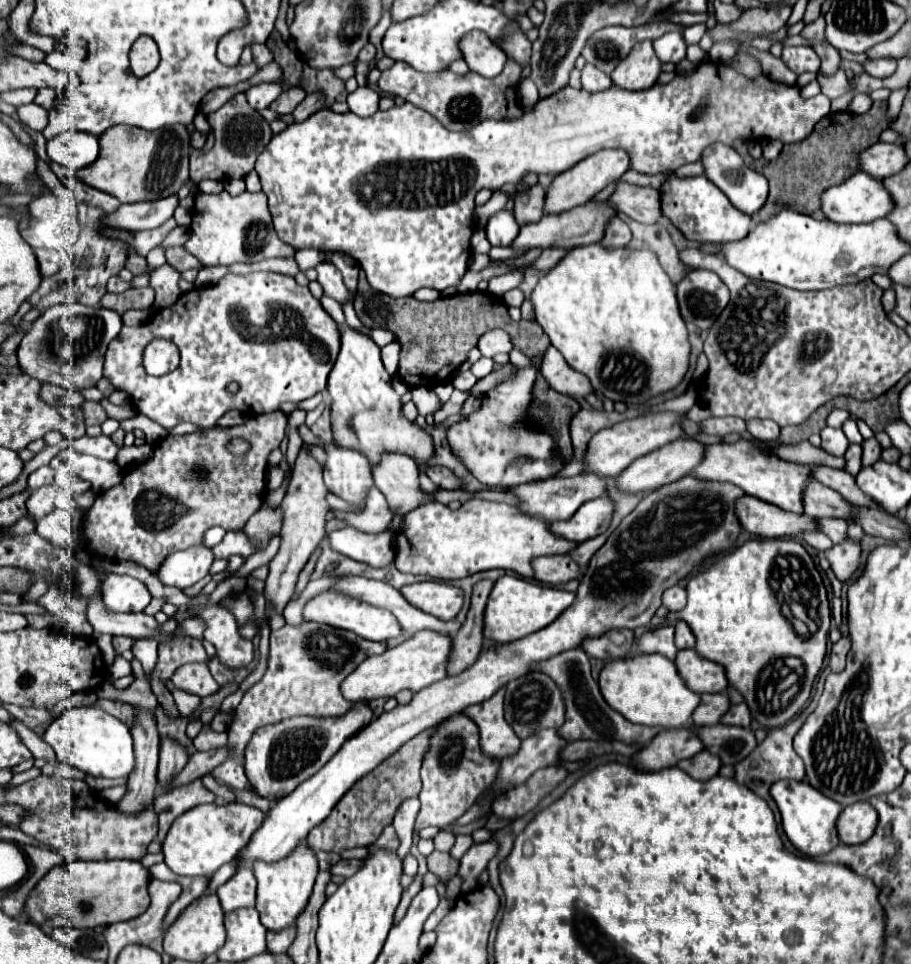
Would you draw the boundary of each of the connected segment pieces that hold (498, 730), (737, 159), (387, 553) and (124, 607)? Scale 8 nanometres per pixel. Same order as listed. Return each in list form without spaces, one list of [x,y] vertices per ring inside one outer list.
[[[505,688],[497,690],[489,700],[463,710],[479,726],[481,750],[493,758],[513,756],[521,746],[521,740],[503,718],[503,696]]]
[[[711,144],[705,148],[703,156],[701,156],[701,164],[705,168],[705,176],[731,200],[731,204],[735,208],[739,208],[745,214],[755,214],[767,200],[769,194],[769,184],[765,180],[763,174],[751,170],[745,166],[743,158],[727,144]]]
[[[341,528],[329,534],[331,548],[373,568],[391,566],[395,562],[395,534],[365,534],[355,528]]]
[[[105,576],[101,590],[107,608],[117,612],[141,612],[151,602],[151,594],[145,584],[131,576]]]

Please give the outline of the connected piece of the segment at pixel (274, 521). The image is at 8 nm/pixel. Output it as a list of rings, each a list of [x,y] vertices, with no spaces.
[[[263,502],[263,506],[249,518],[249,522],[245,524],[243,532],[247,532],[247,536],[257,542],[259,546],[267,546],[271,534],[279,534],[281,532],[281,520],[283,520],[283,512],[279,506],[271,508],[267,502]]]

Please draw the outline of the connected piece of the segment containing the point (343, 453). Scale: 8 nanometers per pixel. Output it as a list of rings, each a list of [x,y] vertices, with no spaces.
[[[329,442],[325,452],[327,452],[325,486],[335,496],[361,508],[365,504],[369,490],[373,488],[369,462],[365,460],[365,456],[361,456],[361,452],[339,448],[333,442]]]

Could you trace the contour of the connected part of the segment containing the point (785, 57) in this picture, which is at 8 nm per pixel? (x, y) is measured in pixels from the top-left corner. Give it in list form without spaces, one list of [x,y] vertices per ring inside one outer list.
[[[795,46],[795,48],[783,48],[781,60],[787,64],[789,70],[795,74],[803,72],[819,72],[821,60],[809,46]]]

